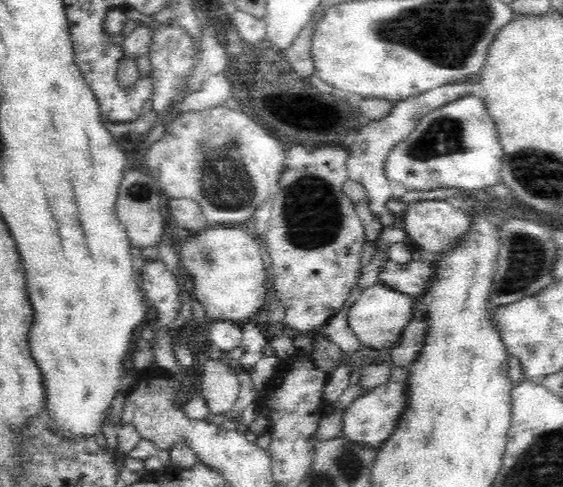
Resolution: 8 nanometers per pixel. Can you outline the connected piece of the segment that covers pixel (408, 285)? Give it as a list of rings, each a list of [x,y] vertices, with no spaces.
[[[424,255],[418,261],[399,263],[388,260],[382,267],[378,282],[408,296],[423,295],[434,282],[436,267],[434,257]]]

